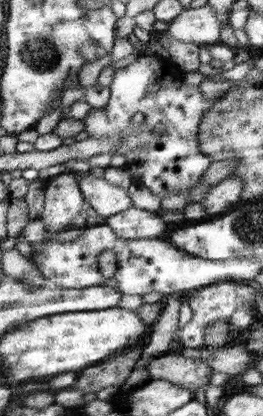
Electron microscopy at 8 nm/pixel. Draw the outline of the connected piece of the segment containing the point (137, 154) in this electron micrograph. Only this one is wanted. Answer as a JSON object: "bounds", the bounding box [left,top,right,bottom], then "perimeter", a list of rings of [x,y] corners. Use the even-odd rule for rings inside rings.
{"bounds":[83,55,217,197],"perimeter":[[[140,55],[136,61],[117,69],[110,83],[110,99],[103,108],[92,108],[83,120],[89,137],[113,137],[129,131],[130,121],[137,111],[144,114],[144,123],[139,132],[128,132],[115,149],[118,155],[126,159],[123,168],[130,173],[133,181],[140,182],[158,197],[167,197],[169,193],[185,193],[199,185],[202,176],[212,165],[211,156],[200,151],[198,143],[199,121],[217,99],[204,99],[199,87],[190,87],[184,83],[185,72],[168,59]]]}

